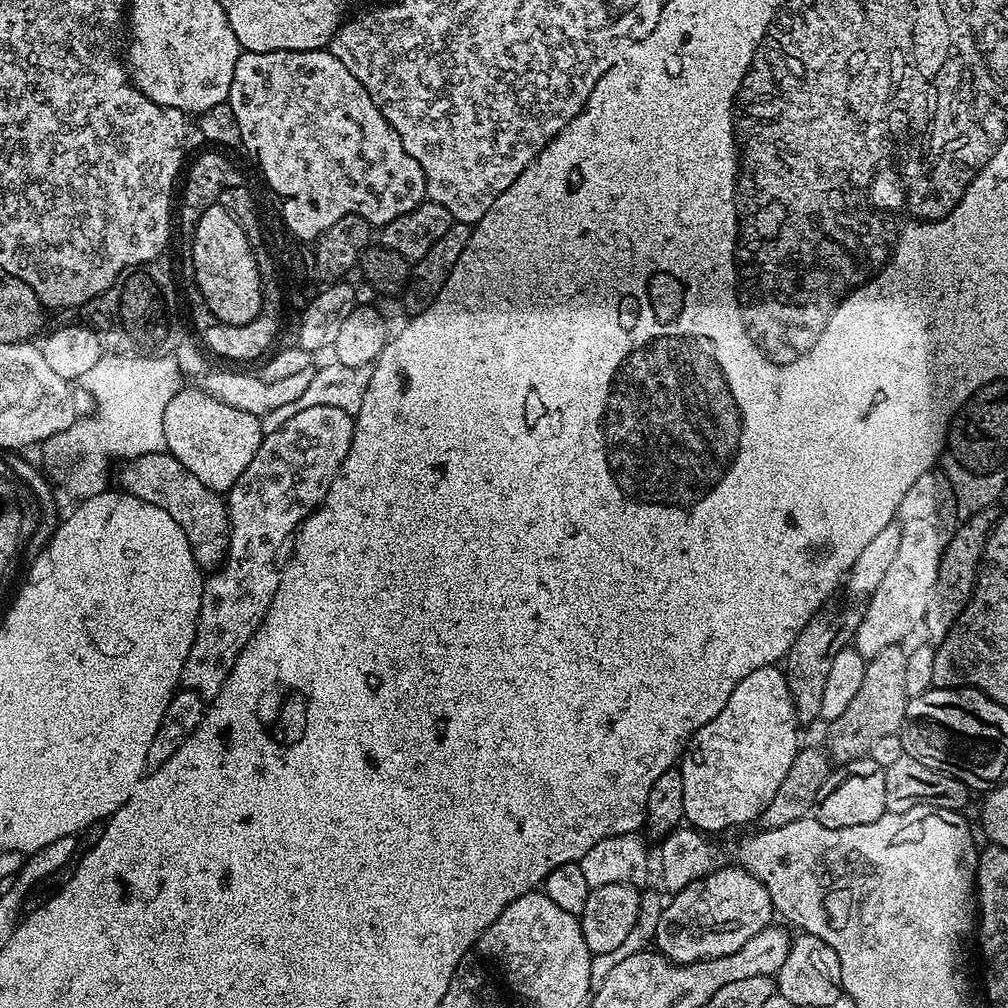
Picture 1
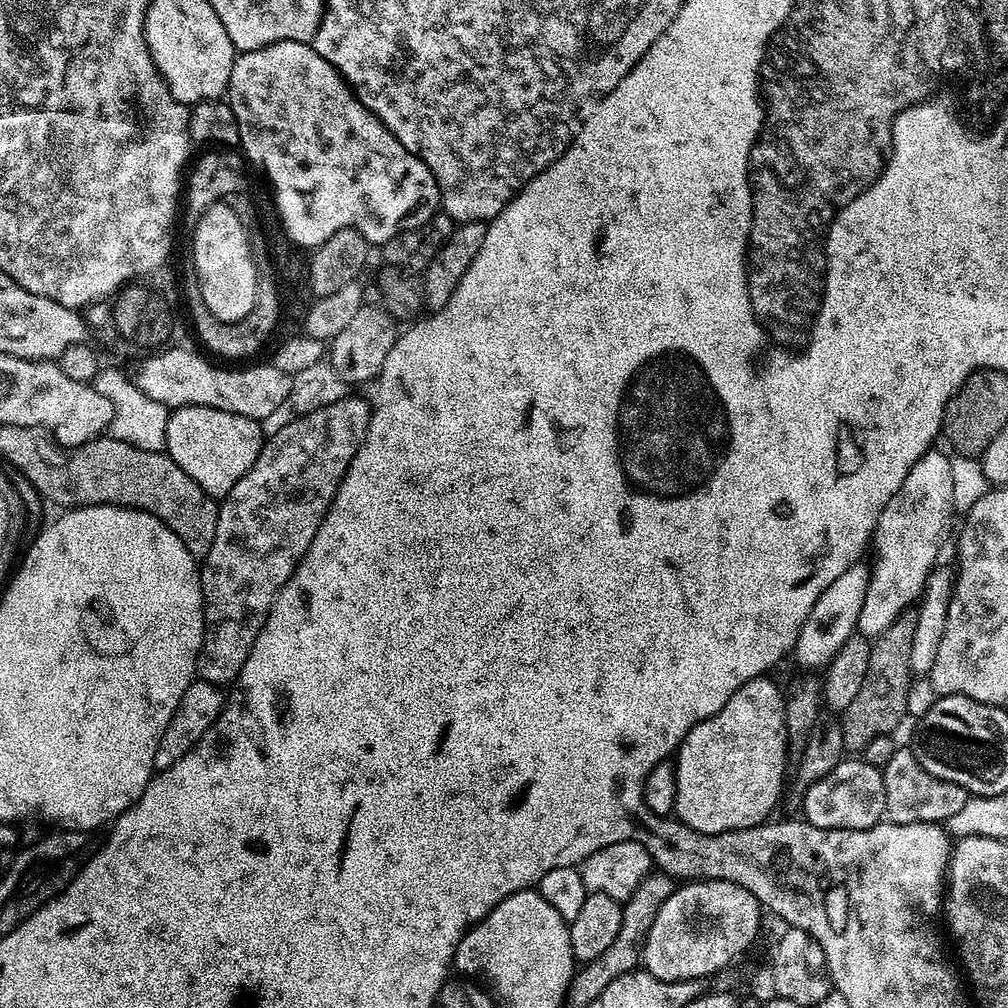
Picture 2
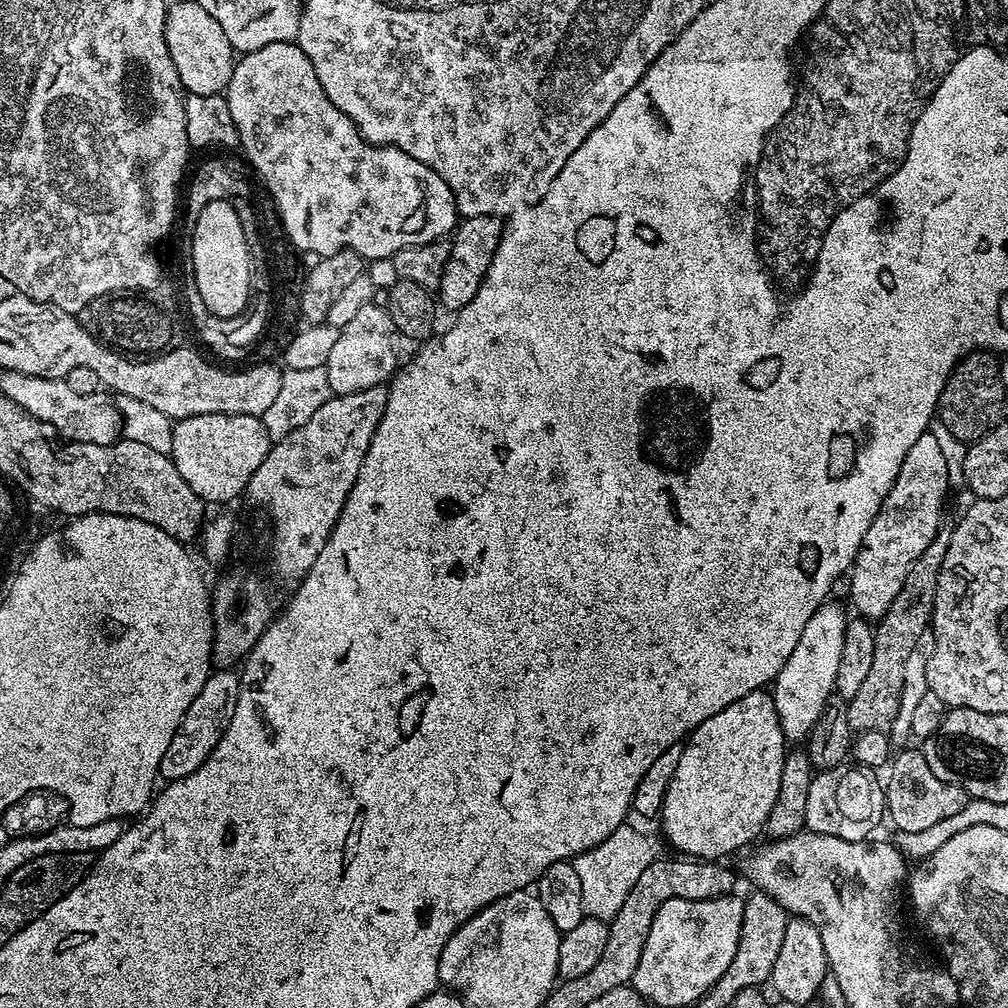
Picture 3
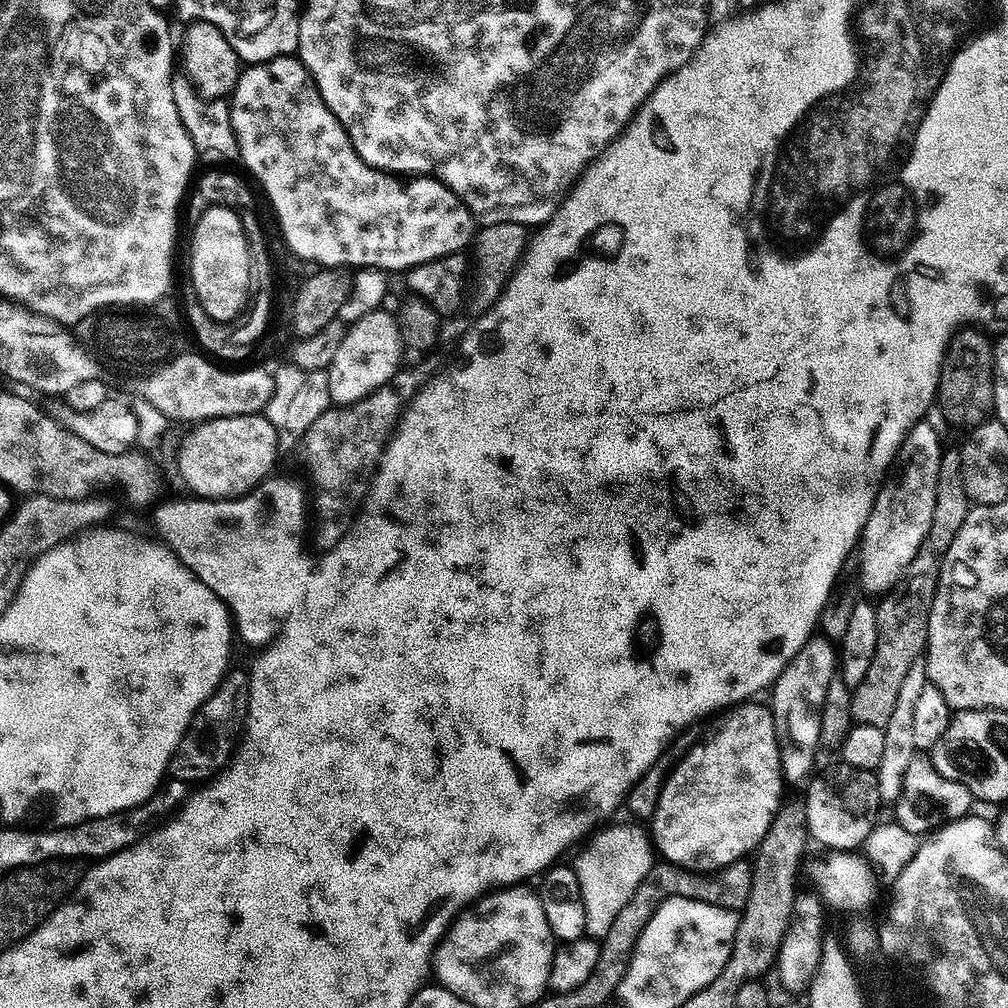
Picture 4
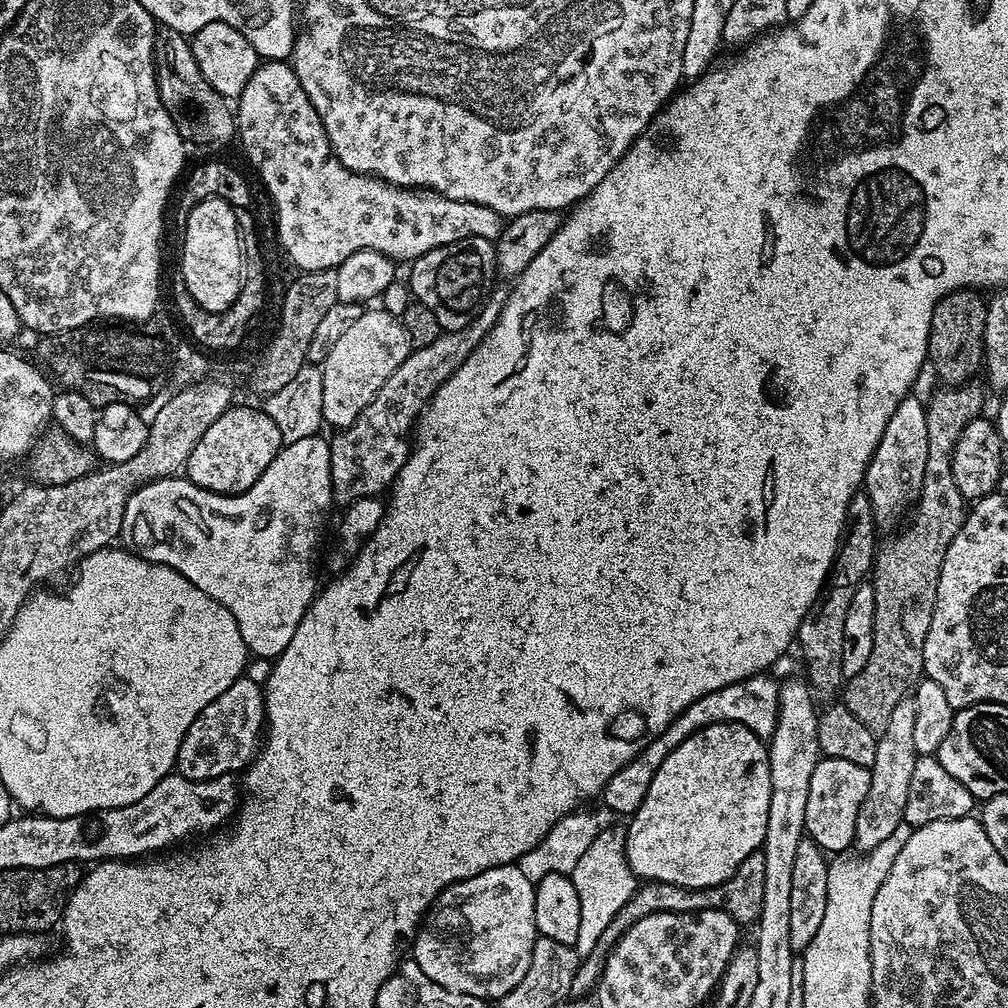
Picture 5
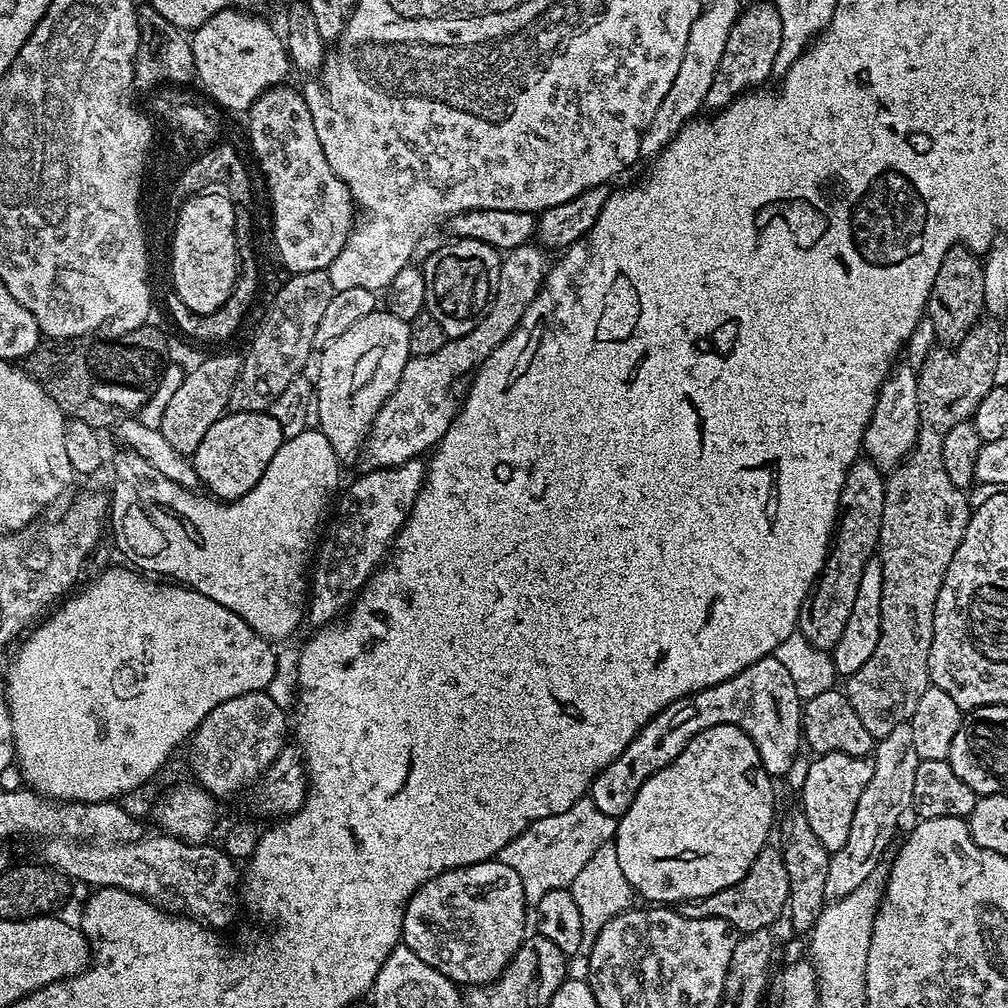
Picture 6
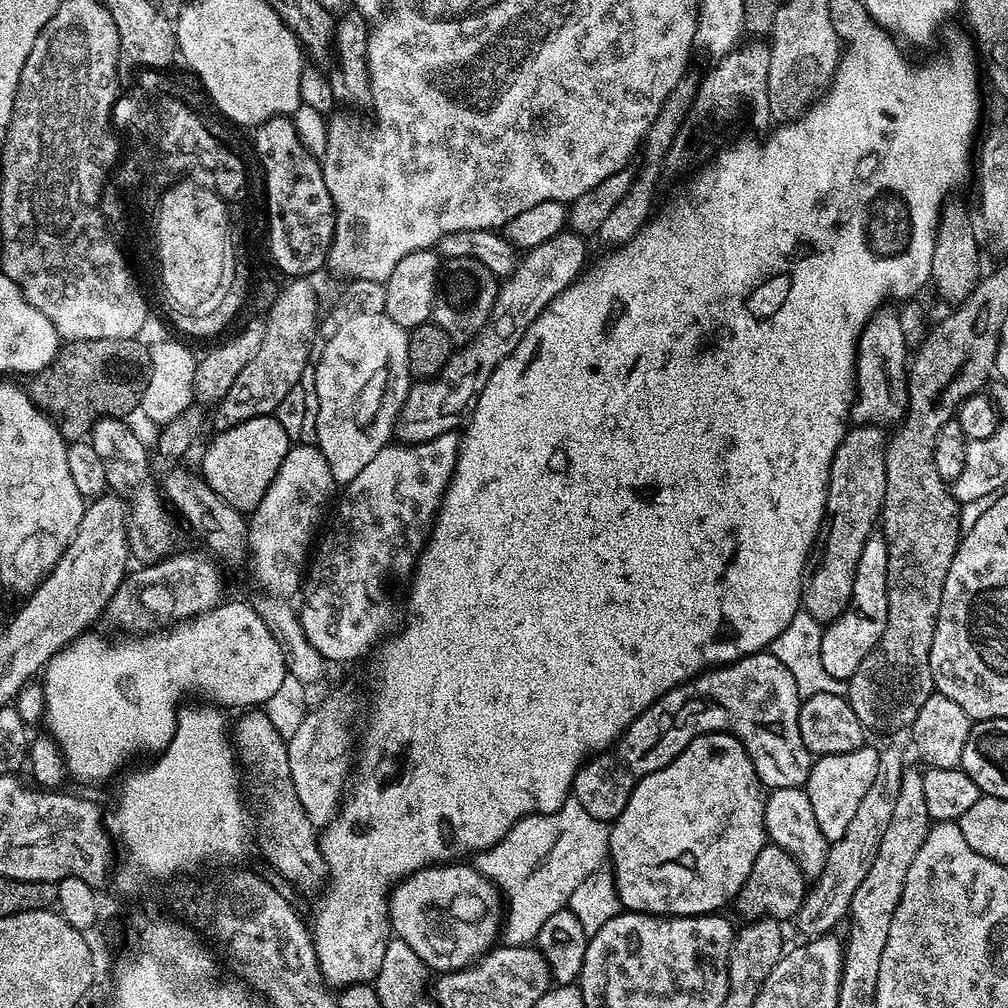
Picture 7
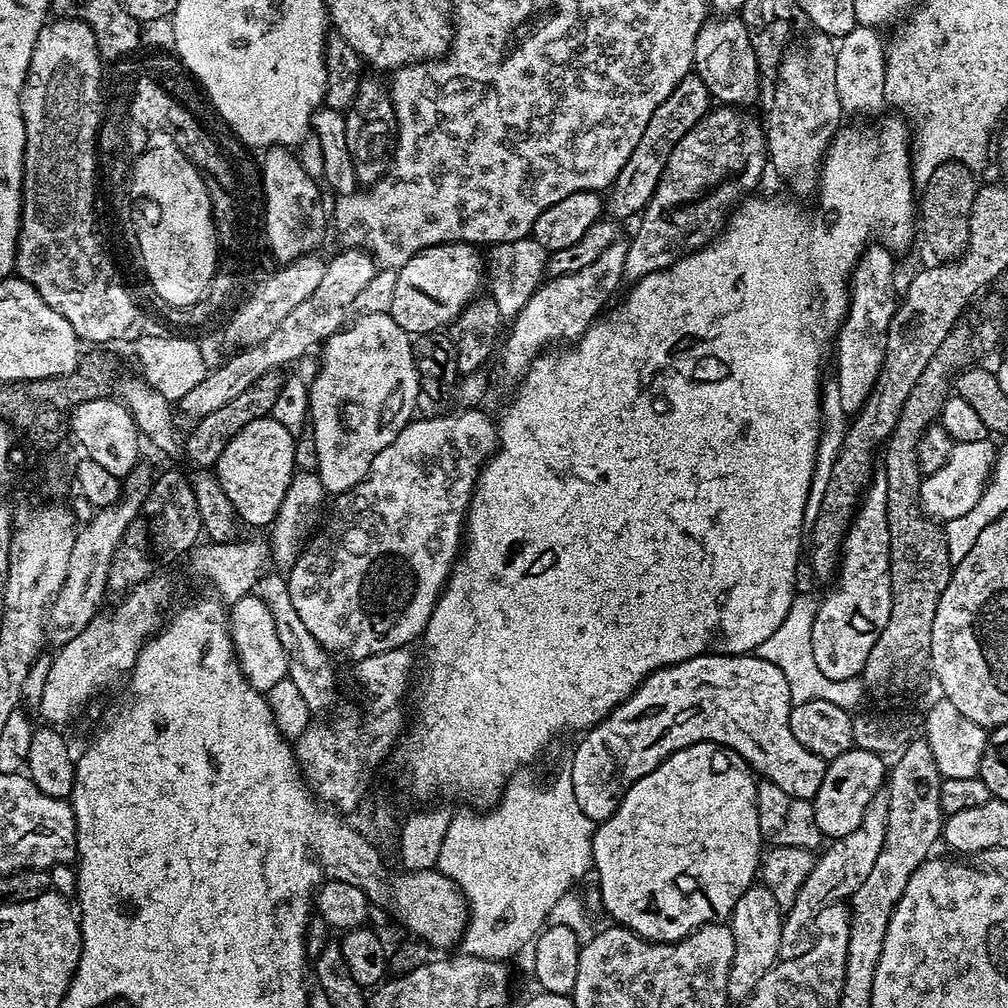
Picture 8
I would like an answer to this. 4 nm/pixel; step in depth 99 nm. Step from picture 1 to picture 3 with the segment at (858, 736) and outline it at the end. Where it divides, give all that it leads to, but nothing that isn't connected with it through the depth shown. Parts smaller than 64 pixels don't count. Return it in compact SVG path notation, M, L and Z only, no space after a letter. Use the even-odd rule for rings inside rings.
M941 526L937 529L930 546L926 546L926 550L922 550L922 554L918 554L918 558L910 566L906 582L902 582L902 590L898 590L898 598L890 602L890 610L886 610L886 614L875 621L874 659L870 671L867 672L858 694L847 701L848 725L853 733L891 729L902 698L902 673L906 670L906 658L910 658L910 650L914 650L918 638L922 638L922 634L930 628L934 590L938 586L938 570L942 570L942 558L946 558L951 537L951 527Z

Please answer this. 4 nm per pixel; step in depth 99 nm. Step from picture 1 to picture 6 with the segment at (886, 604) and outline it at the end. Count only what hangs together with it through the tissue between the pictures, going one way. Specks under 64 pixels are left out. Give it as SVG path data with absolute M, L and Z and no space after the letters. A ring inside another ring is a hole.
M903 362L897 363L889 372L876 396L876 405L870 422L864 431L863 451L881 470L891 470L906 459L908 451L918 438L918 386L916 385L915 367Z

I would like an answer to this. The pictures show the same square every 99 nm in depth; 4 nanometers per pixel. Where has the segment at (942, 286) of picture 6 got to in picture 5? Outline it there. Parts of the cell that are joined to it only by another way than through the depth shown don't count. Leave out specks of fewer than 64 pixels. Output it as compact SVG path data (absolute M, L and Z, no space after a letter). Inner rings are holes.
M965 286L948 292L939 302L932 315L932 325L928 335L927 359L936 363L936 372L948 386L967 384L976 371L980 372L985 363L984 336L986 327L987 303L979 291Z

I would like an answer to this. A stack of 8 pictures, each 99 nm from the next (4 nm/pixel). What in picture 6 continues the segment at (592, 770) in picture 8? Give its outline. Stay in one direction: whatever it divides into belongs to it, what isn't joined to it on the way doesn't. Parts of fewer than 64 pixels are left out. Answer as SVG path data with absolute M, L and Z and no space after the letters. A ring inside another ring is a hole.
M776 655L767 656L754 666L746 666L734 678L718 682L706 690L684 696L678 702L663 708L657 716L592 779L590 799L602 814L617 818L630 810L630 802L642 790L642 786L658 770L670 766L684 747L702 730L719 724L733 724L745 732L754 742L762 758L762 766L773 778L787 777L788 771L796 763L802 749L802 701L786 666L778 662Z

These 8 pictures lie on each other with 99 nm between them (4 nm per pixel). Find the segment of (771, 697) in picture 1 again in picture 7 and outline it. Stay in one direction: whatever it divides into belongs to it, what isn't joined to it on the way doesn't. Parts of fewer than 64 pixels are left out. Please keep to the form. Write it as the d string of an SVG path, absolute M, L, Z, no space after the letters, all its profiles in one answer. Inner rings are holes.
M707 732L694 738L690 746L686 746L686 750L682 750L682 754L678 754L665 768L638 782L638 786L630 794L630 802L626 802L626 810L622 810L622 814L617 816L611 825L608 834L610 871L616 877L621 909L629 912L644 912L648 916L706 916L719 913L723 909L720 908L723 904L731 905L750 874L750 866L754 866L754 858L758 858L766 843L765 799L766 789L754 770L754 762L750 762L750 754L746 754L737 736L732 736L728 732Z

